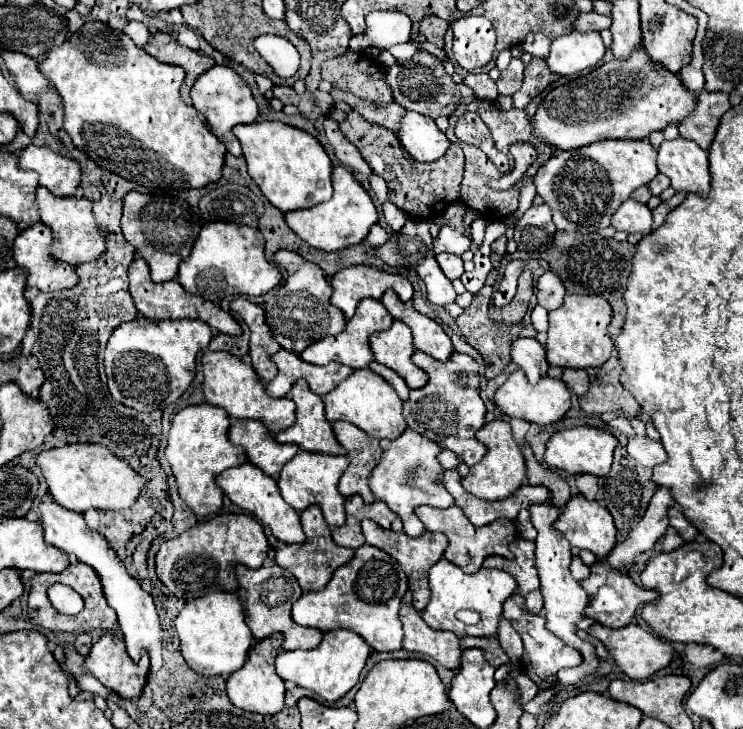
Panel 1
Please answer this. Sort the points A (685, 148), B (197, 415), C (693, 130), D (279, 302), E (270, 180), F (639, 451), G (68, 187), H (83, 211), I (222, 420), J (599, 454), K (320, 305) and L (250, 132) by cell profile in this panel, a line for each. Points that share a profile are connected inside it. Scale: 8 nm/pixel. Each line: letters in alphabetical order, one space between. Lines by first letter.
A
B I
C
D K
E L
F
G
H
J

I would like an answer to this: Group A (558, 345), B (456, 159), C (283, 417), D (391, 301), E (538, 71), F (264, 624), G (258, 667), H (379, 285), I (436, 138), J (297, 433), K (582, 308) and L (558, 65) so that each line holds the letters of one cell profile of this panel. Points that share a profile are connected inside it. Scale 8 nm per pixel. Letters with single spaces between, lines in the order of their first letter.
A K
B
C
D
E
F
G
H
I
J
L

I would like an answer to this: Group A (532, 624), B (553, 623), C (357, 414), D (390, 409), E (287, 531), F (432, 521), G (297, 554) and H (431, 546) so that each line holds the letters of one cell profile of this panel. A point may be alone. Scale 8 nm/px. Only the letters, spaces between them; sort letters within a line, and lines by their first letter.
A
B
C D
E
F
G
H

